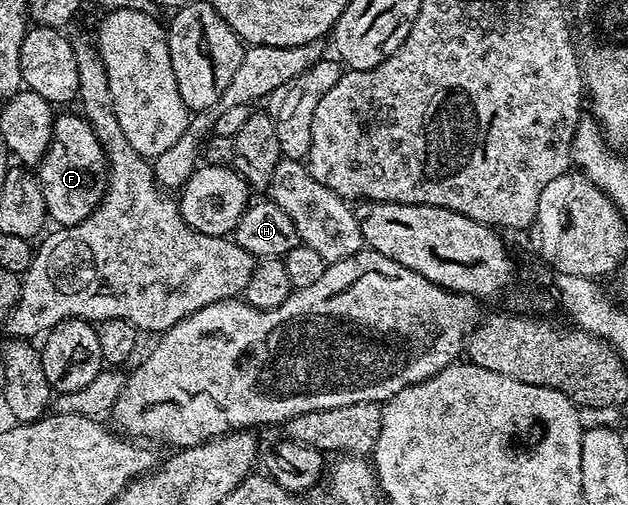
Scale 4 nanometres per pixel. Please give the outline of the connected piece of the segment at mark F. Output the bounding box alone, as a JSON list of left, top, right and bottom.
[38,114,108,227]

